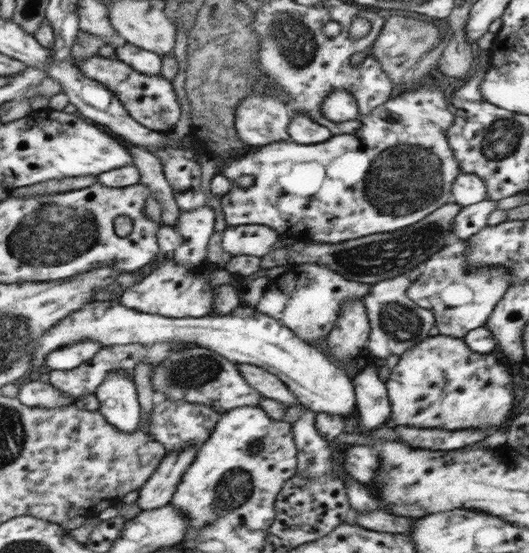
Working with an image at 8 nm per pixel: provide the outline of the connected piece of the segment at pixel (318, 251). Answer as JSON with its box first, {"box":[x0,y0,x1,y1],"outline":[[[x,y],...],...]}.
{"box":[287,202,462,285],"outline":[[[456,202],[444,204],[420,222],[415,222],[414,225],[411,224],[393,232],[346,240],[339,244],[313,243],[297,238],[295,243],[287,246],[287,260],[295,265],[305,264],[305,262],[312,265],[321,264],[331,267],[333,271],[337,271],[347,279],[352,279],[353,282],[372,285],[381,280],[406,274],[417,266],[422,267],[431,255],[452,244],[454,239],[451,226],[453,226],[453,218],[459,214],[461,208],[462,206]]]}

